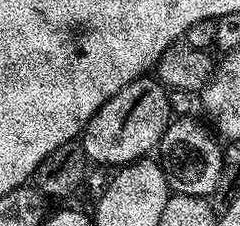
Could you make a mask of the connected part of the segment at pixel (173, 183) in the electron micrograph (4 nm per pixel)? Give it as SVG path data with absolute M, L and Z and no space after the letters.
M177 116L170 121L158 144L157 154L169 179L169 187L176 195L209 198L218 188L224 149L212 135L212 129L195 119L195 116Z

